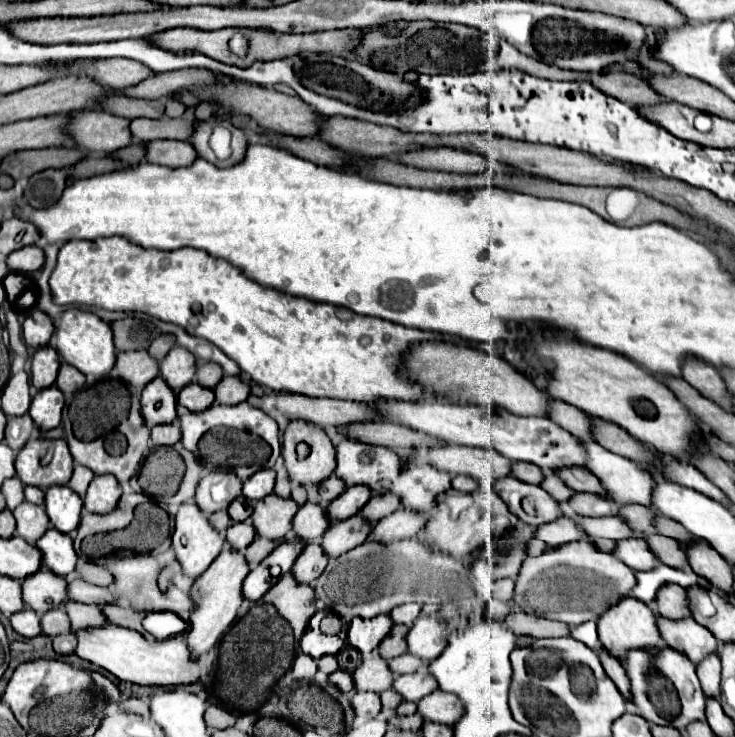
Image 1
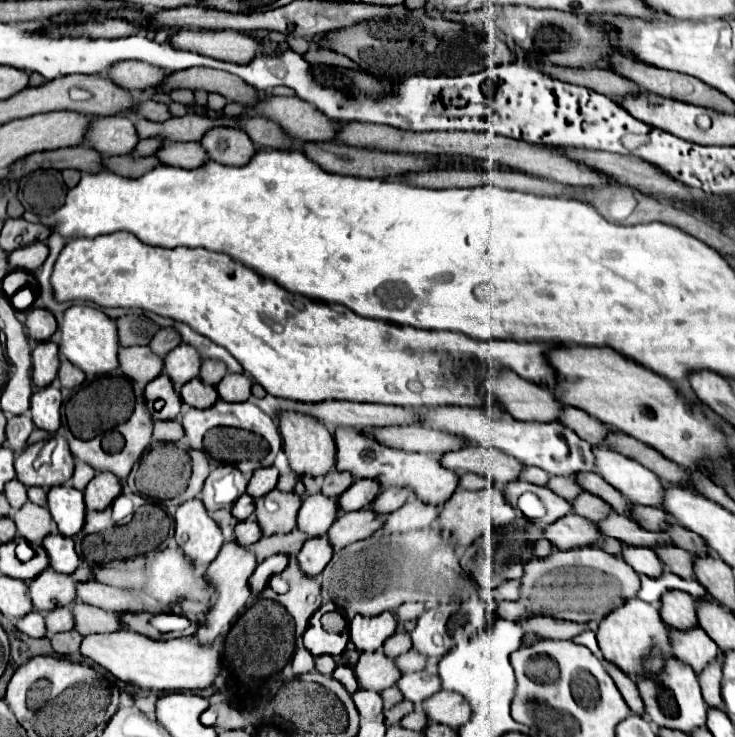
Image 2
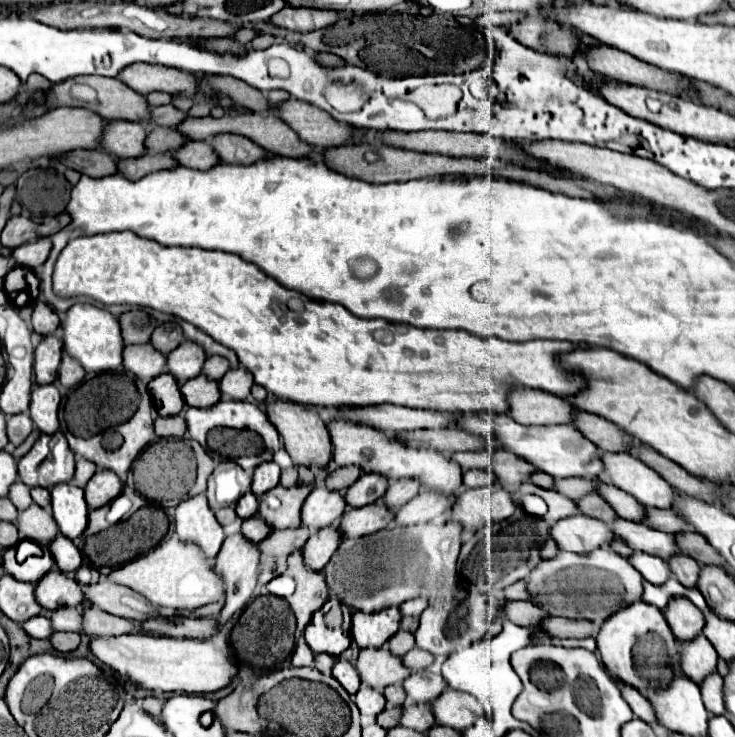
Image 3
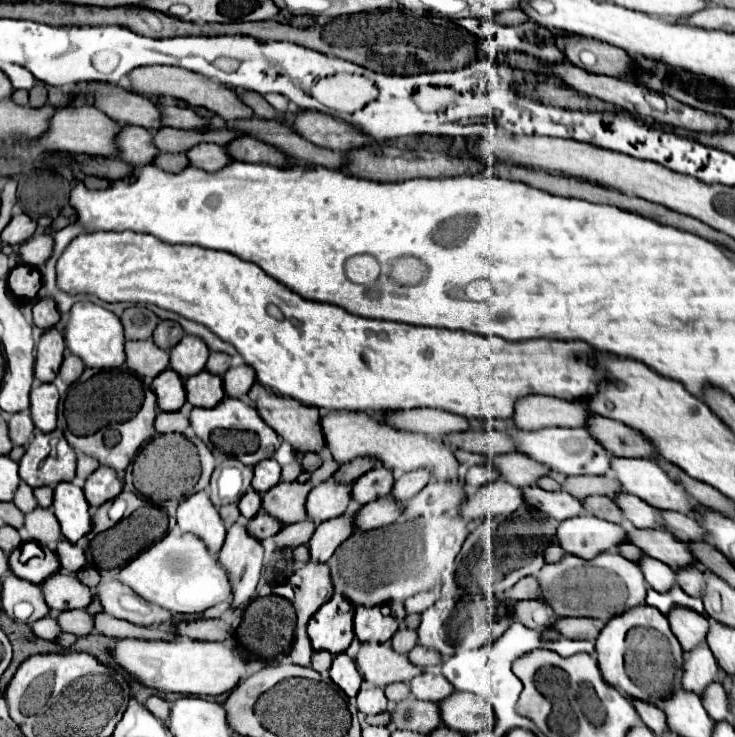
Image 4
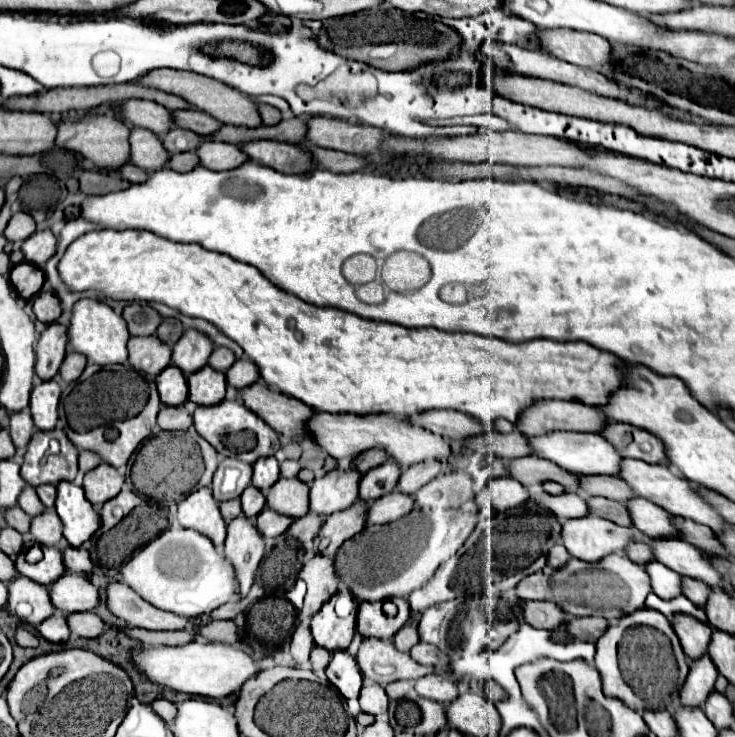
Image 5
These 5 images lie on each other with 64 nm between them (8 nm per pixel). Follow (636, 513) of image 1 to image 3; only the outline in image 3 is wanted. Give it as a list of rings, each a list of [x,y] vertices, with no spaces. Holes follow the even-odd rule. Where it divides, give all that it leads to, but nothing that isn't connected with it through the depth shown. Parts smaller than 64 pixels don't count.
[[[646,508],[646,520],[650,528],[658,528],[660,532],[682,532],[682,530],[692,530],[690,524],[686,524],[672,508],[668,510],[658,510],[658,508]]]

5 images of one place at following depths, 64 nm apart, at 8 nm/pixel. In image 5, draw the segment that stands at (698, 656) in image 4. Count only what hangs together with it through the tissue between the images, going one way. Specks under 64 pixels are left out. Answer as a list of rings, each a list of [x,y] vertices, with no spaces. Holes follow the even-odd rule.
[[[708,654],[702,656],[702,660],[690,660],[690,672],[688,672],[686,684],[682,686],[682,692],[680,692],[682,704],[702,706],[706,696],[714,688],[716,676],[718,676],[718,668],[708,658]]]

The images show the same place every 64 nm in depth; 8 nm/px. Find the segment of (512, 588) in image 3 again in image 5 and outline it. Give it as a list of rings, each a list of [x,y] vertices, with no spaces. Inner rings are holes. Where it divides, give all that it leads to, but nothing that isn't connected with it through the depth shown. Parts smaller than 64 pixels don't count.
[[[536,572],[526,576],[516,586],[516,596],[522,600],[548,600],[550,598],[550,586],[548,586],[548,574]]]

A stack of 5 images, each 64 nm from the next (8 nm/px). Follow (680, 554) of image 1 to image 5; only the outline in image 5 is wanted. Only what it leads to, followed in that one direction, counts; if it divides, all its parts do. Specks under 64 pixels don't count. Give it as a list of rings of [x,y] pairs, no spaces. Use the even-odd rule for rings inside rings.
[[[688,576],[682,578],[682,594],[698,606],[704,606],[708,600],[706,584],[702,584],[702,580],[690,580]]]

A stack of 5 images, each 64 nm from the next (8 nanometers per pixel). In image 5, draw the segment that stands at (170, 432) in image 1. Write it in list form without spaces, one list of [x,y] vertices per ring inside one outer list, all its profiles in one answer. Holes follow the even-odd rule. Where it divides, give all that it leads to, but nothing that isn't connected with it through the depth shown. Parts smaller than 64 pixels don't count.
[[[164,406],[158,412],[158,426],[162,430],[188,430],[192,426],[192,416],[184,410],[184,406]]]

